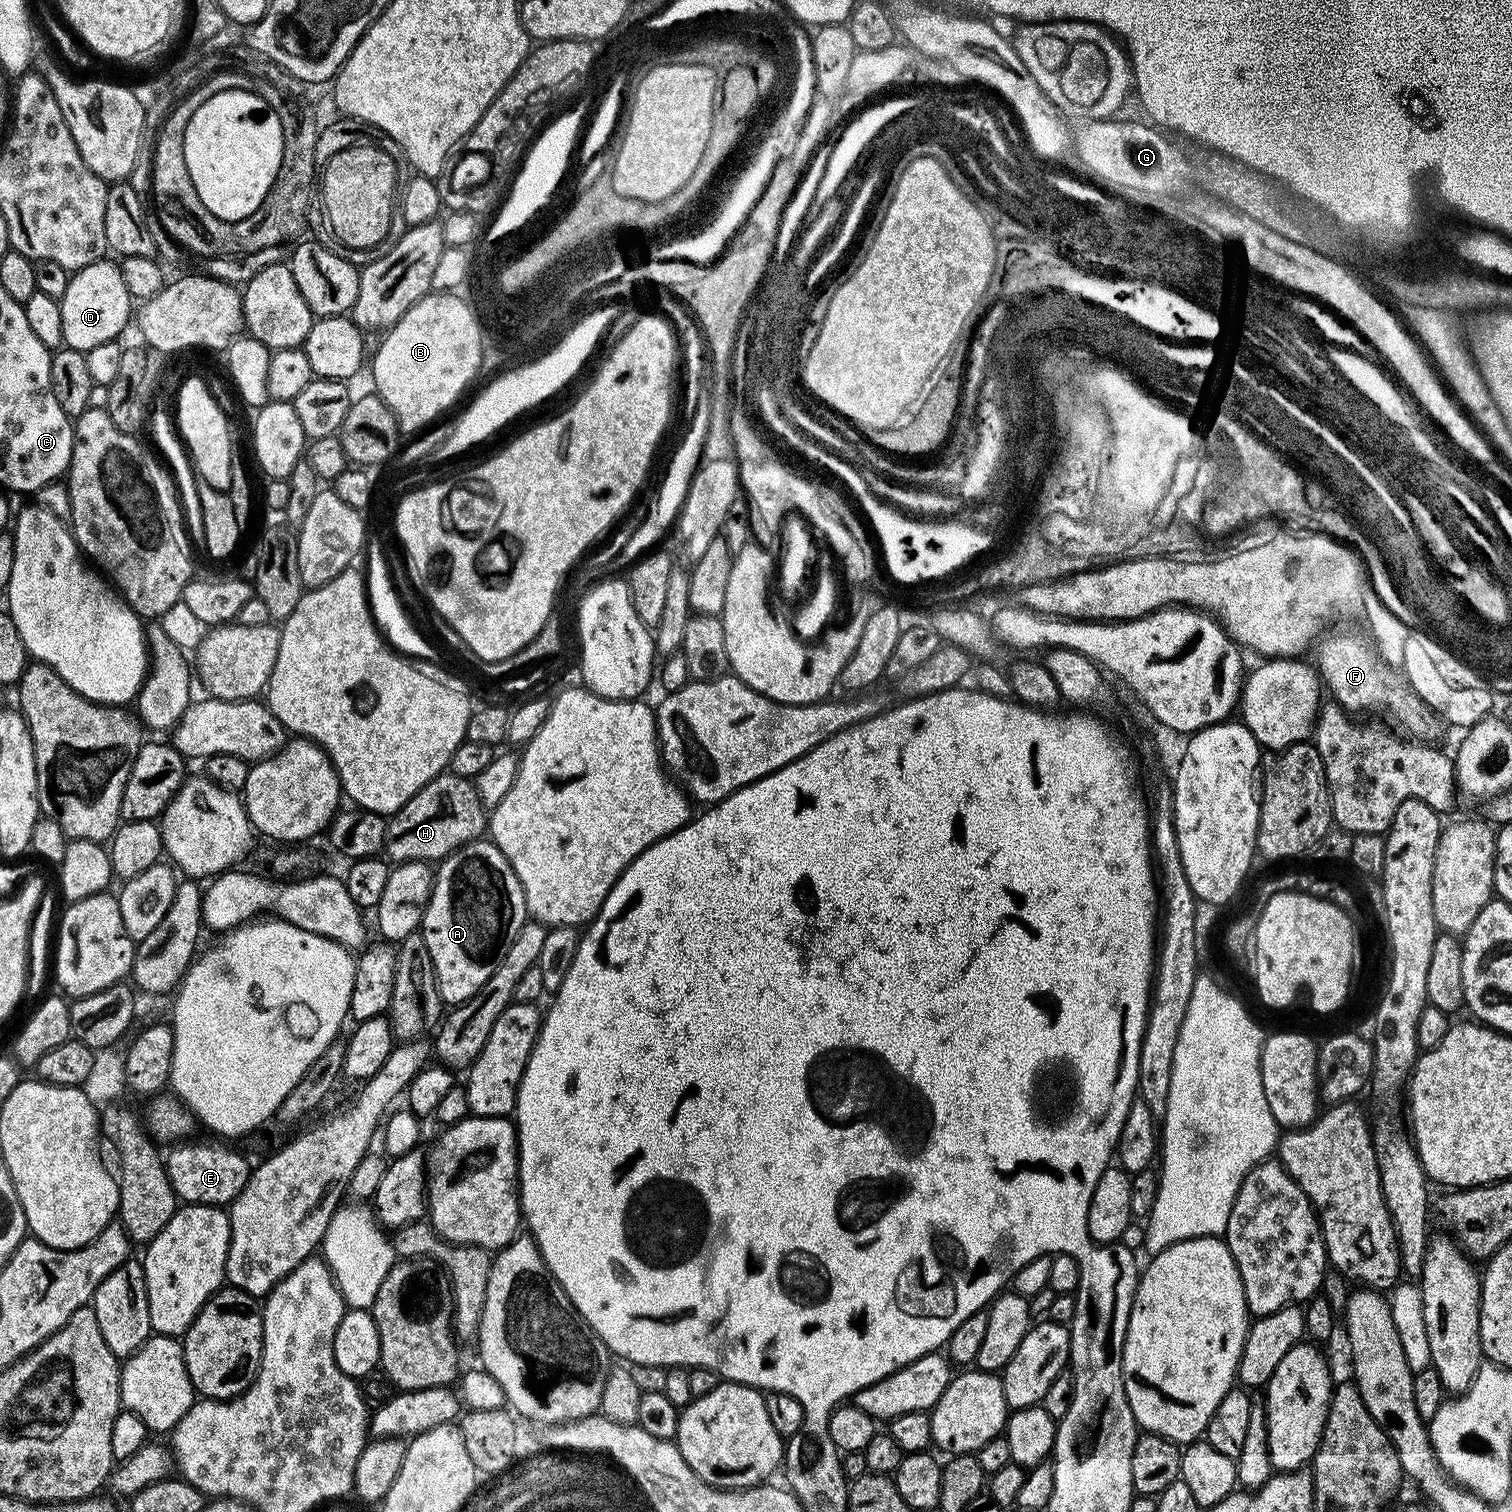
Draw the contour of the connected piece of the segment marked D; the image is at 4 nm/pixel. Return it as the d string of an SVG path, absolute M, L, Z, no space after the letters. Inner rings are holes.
M95 260L90 266L71 273L66 294L59 300L64 344L79 352L89 352L94 346L102 346L102 342L116 340L119 332L127 326L128 319L131 316L133 319L134 297L128 293L120 264L111 264L110 260Z

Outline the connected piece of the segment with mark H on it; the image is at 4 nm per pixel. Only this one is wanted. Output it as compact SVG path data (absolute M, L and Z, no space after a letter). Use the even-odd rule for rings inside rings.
M441 774L422 786L422 790L418 790L418 794L414 794L406 806L392 813L388 820L387 859L392 862L443 861L449 854L459 853L460 847L463 849L479 841L483 837L480 835L485 835L489 819L486 805L478 798L473 781Z

